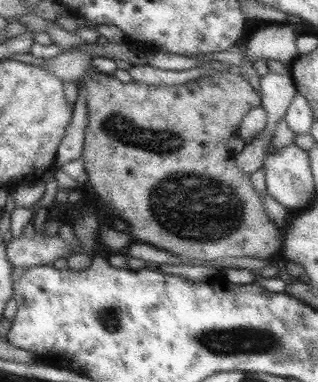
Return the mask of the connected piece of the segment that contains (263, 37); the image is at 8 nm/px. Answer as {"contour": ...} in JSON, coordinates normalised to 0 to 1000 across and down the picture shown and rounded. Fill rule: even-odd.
{"contour":[[[934,58],[890,65],[858,60],[858,68],[818,73],[789,92],[770,128],[780,160],[799,165],[818,152],[862,154],[912,173],[934,152],[940,134],[931,126],[937,94]]]}

